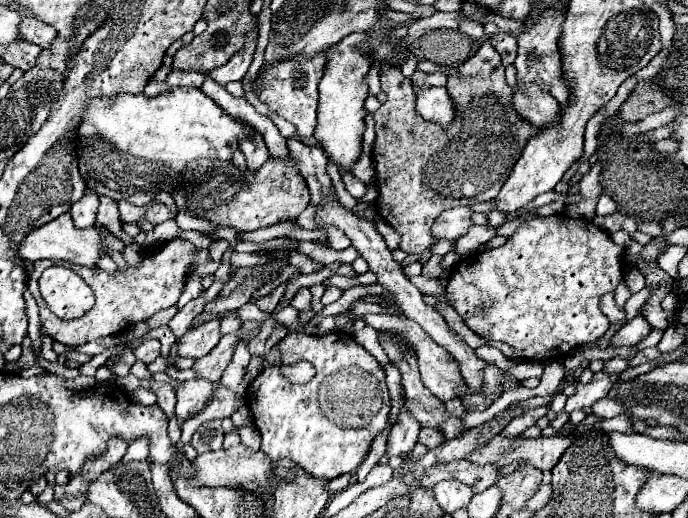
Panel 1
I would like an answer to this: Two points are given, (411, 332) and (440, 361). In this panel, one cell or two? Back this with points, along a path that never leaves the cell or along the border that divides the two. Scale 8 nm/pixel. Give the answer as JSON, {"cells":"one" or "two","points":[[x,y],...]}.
{"cells":"one","points":[[426,352]]}

